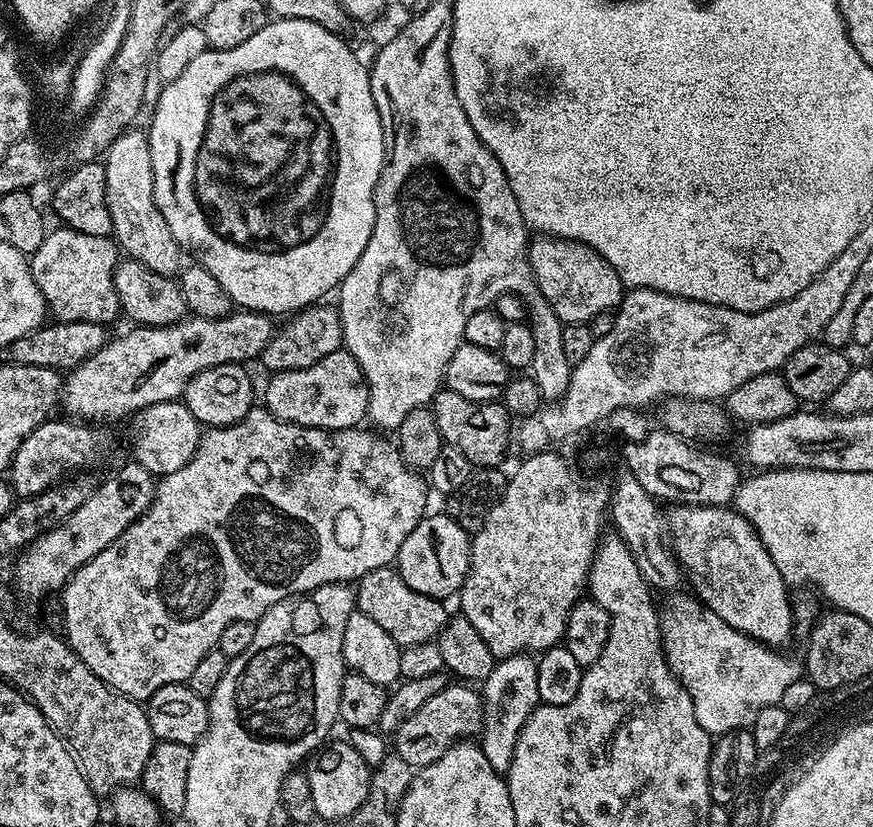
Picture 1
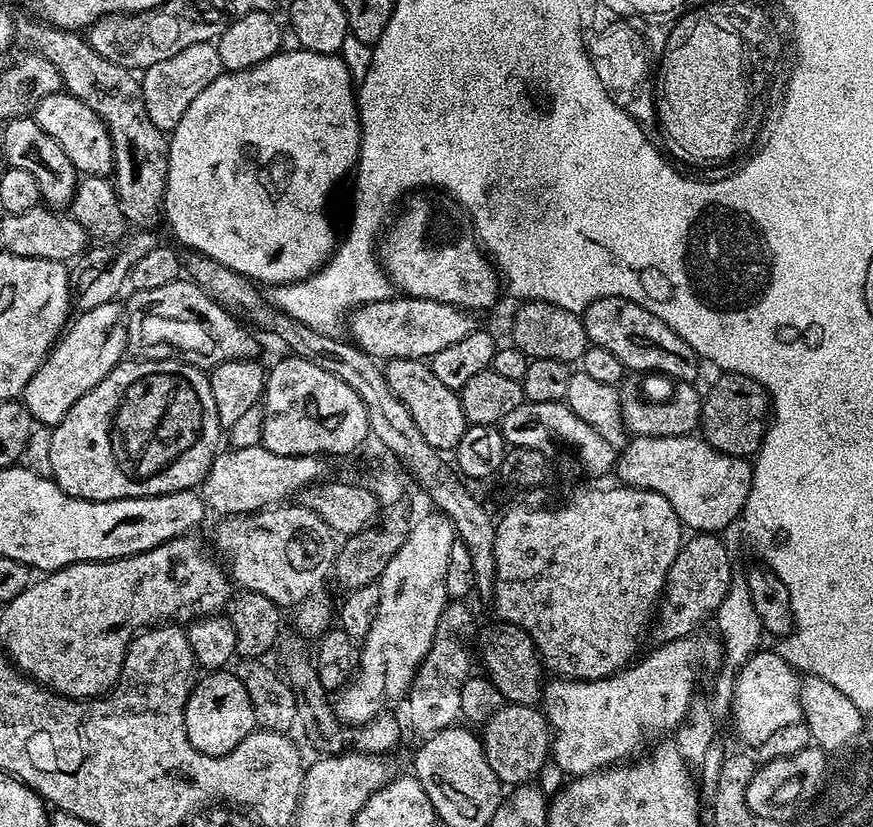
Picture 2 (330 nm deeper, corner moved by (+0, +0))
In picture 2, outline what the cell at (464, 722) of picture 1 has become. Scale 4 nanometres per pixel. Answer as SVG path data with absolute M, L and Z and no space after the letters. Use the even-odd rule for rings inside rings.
M509 704L498 709L482 728L482 743L490 769L504 786L527 784L549 763L553 730L539 707L531 704Z

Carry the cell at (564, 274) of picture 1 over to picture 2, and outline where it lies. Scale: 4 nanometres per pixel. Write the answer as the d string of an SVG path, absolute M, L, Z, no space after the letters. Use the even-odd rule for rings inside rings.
M621 296L598 298L582 314L586 334L592 344L610 350L610 354L623 362L625 369L636 372L661 372L664 376L673 376L676 382L692 382L700 372L702 361L686 341L678 338L662 318L650 314L642 306L630 302Z

